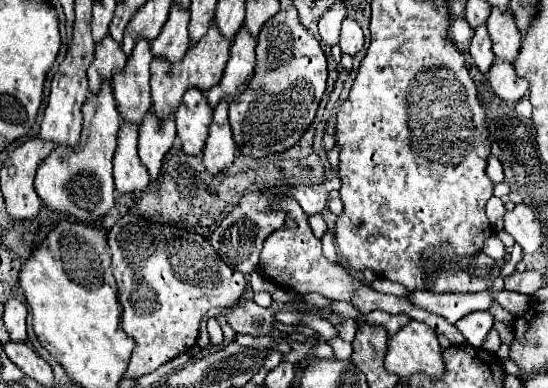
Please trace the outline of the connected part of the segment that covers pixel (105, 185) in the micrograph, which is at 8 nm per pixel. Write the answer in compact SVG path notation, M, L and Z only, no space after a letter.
M103 83L97 97L87 99L83 105L83 131L79 147L55 147L43 161L35 177L35 193L51 209L73 215L87 225L99 225L99 221L115 205L113 183L113 153L117 149L117 133L121 117L115 107L111 85Z

